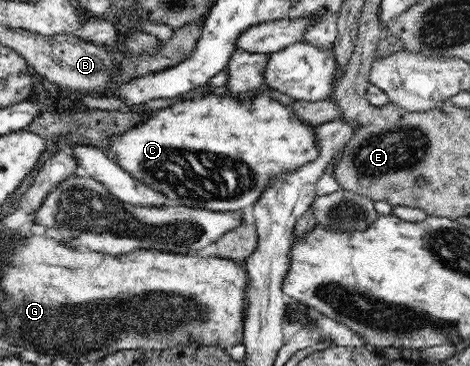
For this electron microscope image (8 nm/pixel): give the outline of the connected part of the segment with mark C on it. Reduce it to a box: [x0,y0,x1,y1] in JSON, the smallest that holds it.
[108,93,318,212]

